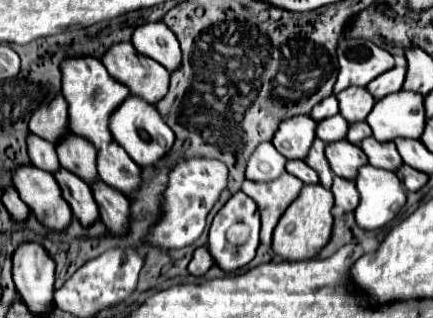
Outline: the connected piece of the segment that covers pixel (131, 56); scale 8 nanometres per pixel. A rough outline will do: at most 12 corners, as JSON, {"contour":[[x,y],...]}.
{"contour":[[129,42],[113,44],[101,62],[133,94],[157,104],[169,72],[155,60],[143,66]]}

